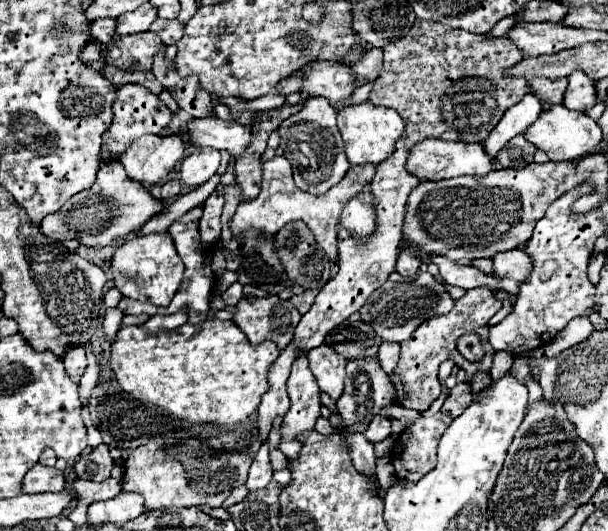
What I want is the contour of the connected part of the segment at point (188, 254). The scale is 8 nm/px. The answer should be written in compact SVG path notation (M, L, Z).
M196 206L196 208L192 208L190 212L186 212L182 218L178 218L172 226L170 226L170 234L172 234L172 238L174 238L174 244L176 244L176 250L178 250L178 254L180 254L180 258L184 260L184 264L186 264L186 272L184 272L184 280L182 280L182 284L180 284L180 290L176 292L176 296L172 298L172 302L170 302L170 306L168 308L156 308L156 306L152 306L152 304L142 304L142 302L132 302L134 304L134 312L130 310L124 310L126 314L150 314L150 316L154 316L154 314L174 314L174 312L178 312L182 306L190 306L190 318L188 318L188 322L194 322L194 324L198 324L198 322L204 322L206 318L208 318L208 310L210 310L210 292L212 292L212 276L214 276L214 272L212 272L212 268L210 268L210 264L212 264L212 258L208 256L208 254L204 254L204 246L202 246L202 242L200 242L200 234L198 234L198 222L200 222L200 218L202 218L202 206Z

